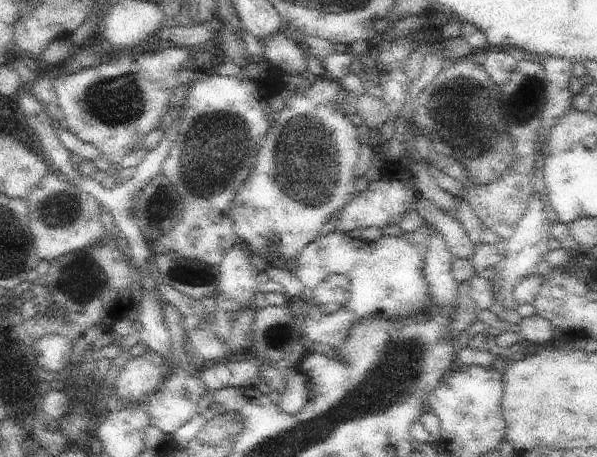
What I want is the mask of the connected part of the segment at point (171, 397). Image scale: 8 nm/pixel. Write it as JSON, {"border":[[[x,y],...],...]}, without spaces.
{"border":[[[178,368],[161,386],[145,400],[150,422],[168,437],[175,430],[190,422],[196,414],[200,399],[206,394],[207,387],[189,368]]]}

